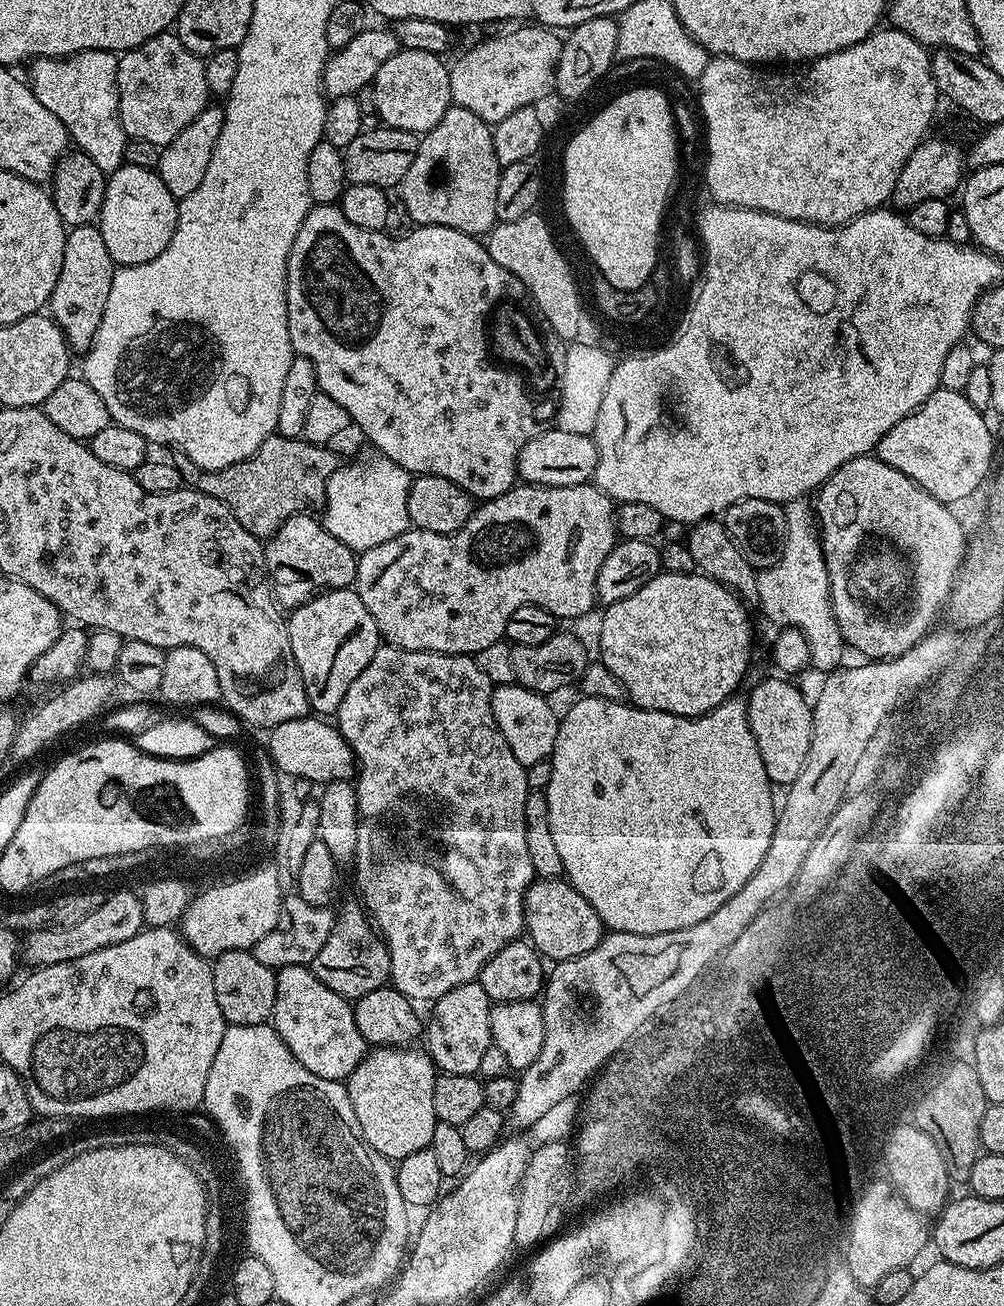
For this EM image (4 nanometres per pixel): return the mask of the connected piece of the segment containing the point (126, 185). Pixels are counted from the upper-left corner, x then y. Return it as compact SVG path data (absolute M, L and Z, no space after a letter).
M125 162L118 170L107 173L98 227L102 242L106 242L106 250L110 250L113 265L141 264L158 258L158 254L162 254L162 250L170 246L170 238L174 238L179 213L178 198L170 194L170 190L166 190L166 182L162 182L159 172Z

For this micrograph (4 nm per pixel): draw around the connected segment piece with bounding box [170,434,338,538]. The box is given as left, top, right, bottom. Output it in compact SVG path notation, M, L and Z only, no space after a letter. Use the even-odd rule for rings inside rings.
M270 434L266 442L250 454L250 458L234 462L234 466L226 466L223 470L200 468L190 462L186 454L178 451L173 451L170 459L182 474L187 487L221 500L247 532L257 538L267 538L273 536L290 517L323 509L326 486L338 467L332 450L322 444L311 444L303 438Z

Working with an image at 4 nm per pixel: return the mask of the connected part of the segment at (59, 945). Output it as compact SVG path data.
M116 892L113 896L105 895L95 910L86 914L86 918L75 920L73 924L27 933L22 940L22 956L32 963L33 969L54 966L58 962L82 958L82 954L94 954L94 950L126 942L126 938L134 938L134 934L141 932L144 927L143 899L137 893L135 896L132 892Z

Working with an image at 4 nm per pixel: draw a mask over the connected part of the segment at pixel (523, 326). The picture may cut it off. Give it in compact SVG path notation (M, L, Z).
M523 285L520 292L511 296L499 296L489 304L488 311L481 319L481 329L487 365L491 365L492 369L497 369L502 374L516 377L520 383L520 390L528 396L528 415L532 417L536 427L542 428L555 421L562 398L562 378L566 378L566 372L555 369L537 318L537 311L530 303L528 291Z

